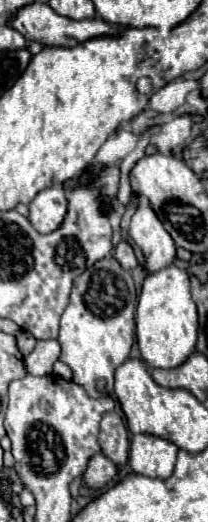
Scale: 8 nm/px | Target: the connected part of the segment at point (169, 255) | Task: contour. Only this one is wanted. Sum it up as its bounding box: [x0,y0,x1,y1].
[129,202,177,274]

